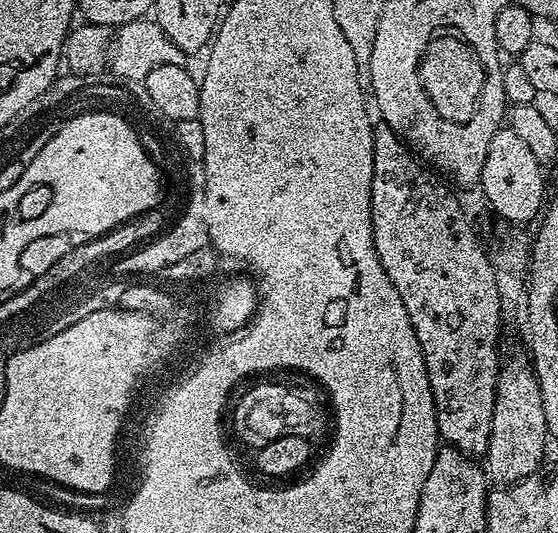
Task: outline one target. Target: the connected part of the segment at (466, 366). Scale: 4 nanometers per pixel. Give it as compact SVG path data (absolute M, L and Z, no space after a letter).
M381 121L374 126L371 221L375 253L387 277L391 277L391 285L403 297L407 317L411 317L421 346L419 359L427 369L431 402L437 407L438 436L470 457L481 457L489 450L497 377L503 366L502 356L497 356L503 322L496 273L490 252L485 252L472 221L465 216L460 201L449 192L450 184L436 170L427 168L388 124Z

